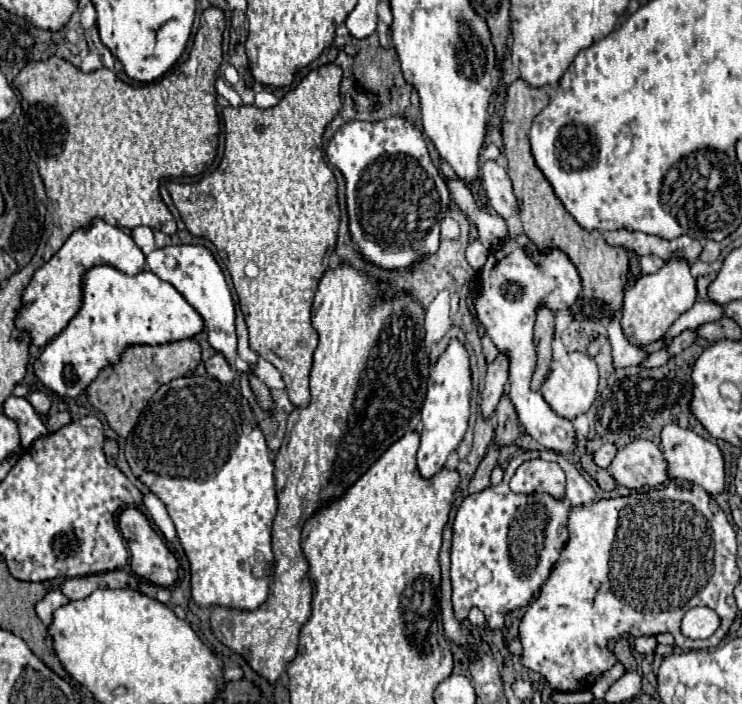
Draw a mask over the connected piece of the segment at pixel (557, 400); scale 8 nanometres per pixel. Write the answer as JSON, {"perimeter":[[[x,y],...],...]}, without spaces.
{"perimeter":[[[572,352],[564,362],[552,362],[552,370],[542,384],[542,396],[550,404],[550,408],[568,420],[574,420],[578,414],[584,414],[590,410],[592,402],[596,400],[598,392],[598,368],[594,360],[582,352]]]}

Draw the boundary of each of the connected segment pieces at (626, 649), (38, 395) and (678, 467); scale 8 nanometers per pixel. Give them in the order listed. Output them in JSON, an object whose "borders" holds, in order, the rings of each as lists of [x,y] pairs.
{"borders":[[[[620,638],[618,642],[616,642],[616,646],[614,646],[614,656],[626,666],[626,670],[636,670],[636,660],[634,660],[634,656],[632,656],[632,648],[630,648],[630,642],[628,642],[628,638]]],[[[38,390],[28,396],[28,402],[34,406],[34,410],[38,414],[48,414],[50,412],[50,400],[48,400],[48,396],[42,394],[42,392],[38,392]]],[[[670,424],[670,426],[666,426],[662,430],[660,448],[662,448],[662,454],[664,454],[666,462],[668,462],[668,466],[670,466],[668,468],[670,478],[682,478],[682,480],[696,482],[712,496],[716,496],[716,494],[720,494],[724,490],[724,478],[726,478],[724,456],[722,456],[720,448],[714,442],[694,434],[692,430],[684,430],[684,428],[676,426],[676,424]]]]}

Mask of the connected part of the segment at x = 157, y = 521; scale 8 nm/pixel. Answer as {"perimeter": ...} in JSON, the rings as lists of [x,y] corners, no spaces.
{"perimeter":[[[146,492],[146,494],[142,496],[142,504],[144,504],[144,508],[148,510],[148,516],[150,516],[150,520],[154,522],[154,526],[160,530],[160,534],[162,534],[168,542],[172,542],[172,540],[174,540],[174,524],[172,524],[172,518],[168,516],[166,506],[162,504],[162,500],[160,500],[156,494]]]}

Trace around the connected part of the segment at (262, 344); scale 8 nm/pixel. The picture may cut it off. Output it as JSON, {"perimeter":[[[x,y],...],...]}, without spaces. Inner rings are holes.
{"perimeter":[[[324,64],[316,70],[310,70],[308,76],[304,76],[300,80],[300,84],[296,88],[292,88],[274,108],[268,110],[260,110],[256,106],[226,106],[222,110],[224,116],[224,124],[226,124],[226,148],[224,148],[224,158],[220,162],[220,166],[211,173],[211,176],[202,178],[196,184],[178,184],[178,182],[168,182],[168,192],[178,208],[178,212],[182,214],[182,220],[186,224],[186,228],[196,234],[196,236],[204,236],[208,240],[214,242],[214,246],[220,252],[226,252],[228,260],[230,260],[230,276],[234,282],[234,288],[238,292],[240,298],[240,308],[242,314],[246,318],[248,324],[248,332],[250,332],[250,348],[262,358],[268,358],[282,374],[284,382],[286,382],[286,390],[288,390],[288,398],[294,406],[308,406],[310,402],[310,388],[308,388],[308,376],[310,376],[310,368],[312,368],[312,354],[318,346],[318,332],[312,328],[310,324],[310,310],[312,310],[312,302],[314,302],[314,294],[318,288],[318,280],[322,278],[322,274],[328,268],[330,254],[336,246],[336,236],[338,236],[338,222],[340,222],[340,206],[338,206],[338,184],[336,178],[332,174],[332,170],[326,166],[324,158],[322,158],[322,136],[326,126],[332,122],[332,118],[340,112],[342,102],[338,96],[338,88],[340,88],[340,80],[342,80],[342,68],[336,64]],[[250,260],[254,260],[258,264],[258,268],[250,268]]]}

